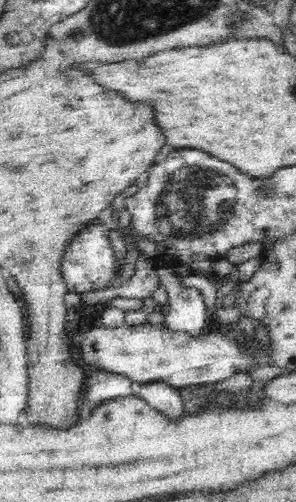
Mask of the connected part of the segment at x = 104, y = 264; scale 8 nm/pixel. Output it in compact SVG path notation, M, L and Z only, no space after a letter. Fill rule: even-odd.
M100 220L99 222L89 222L89 226L85 226L79 234L75 234L71 238L71 242L67 242L63 246L63 254L59 258L57 272L61 275L61 281L65 283L65 292L80 295L83 292L113 288L113 278L117 276L117 272L123 270L122 264L125 264L127 260L119 258L115 254L115 247L113 247L109 232L110 229Z

